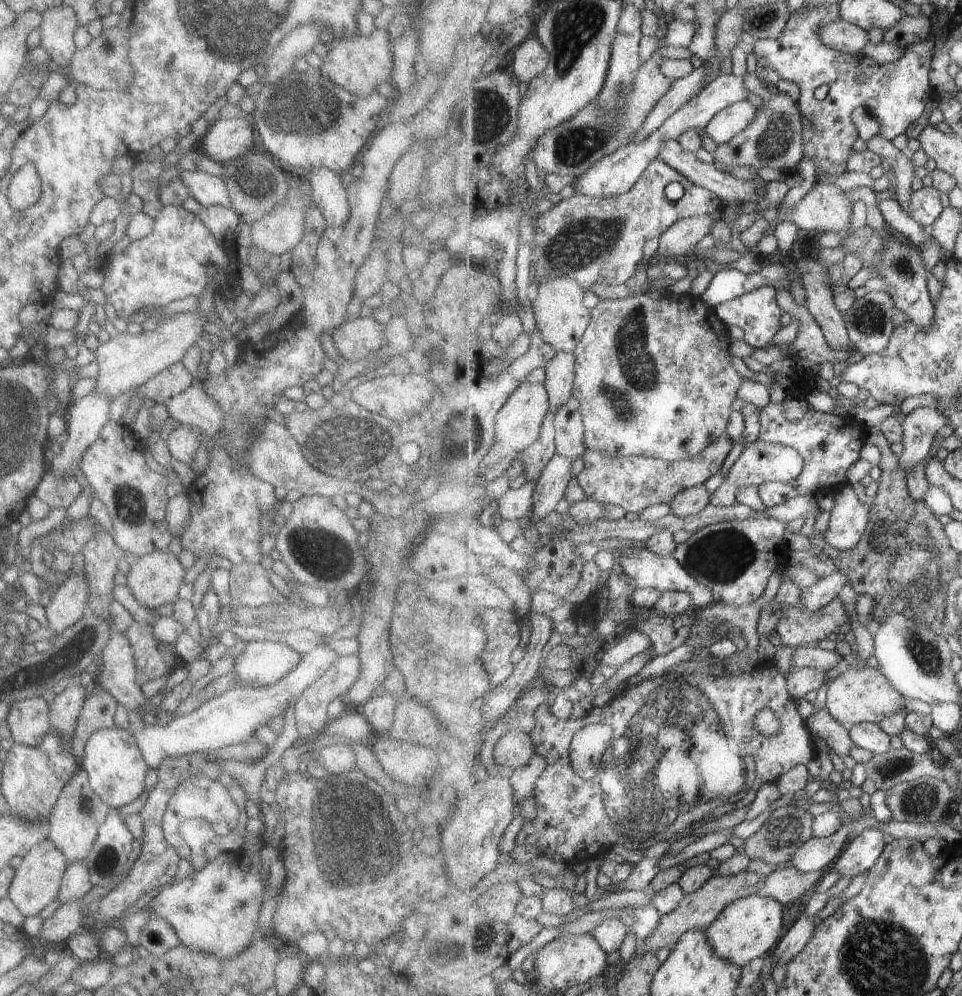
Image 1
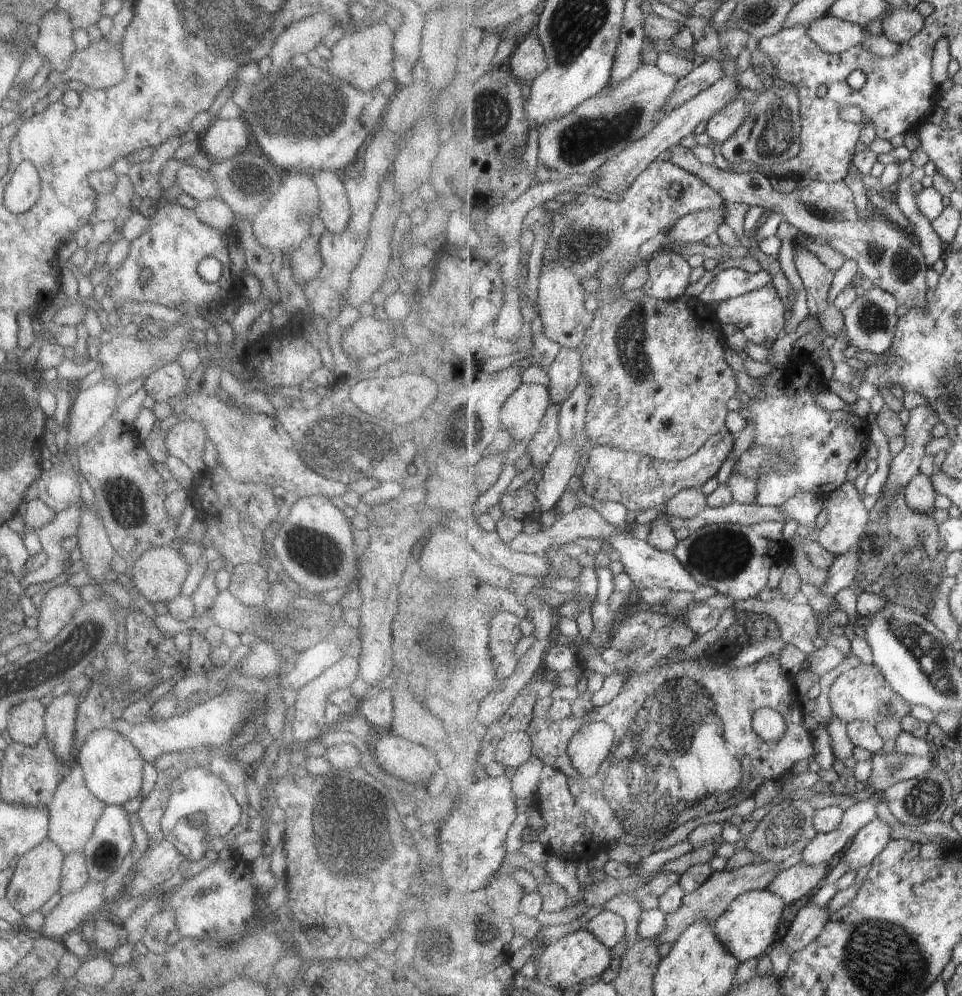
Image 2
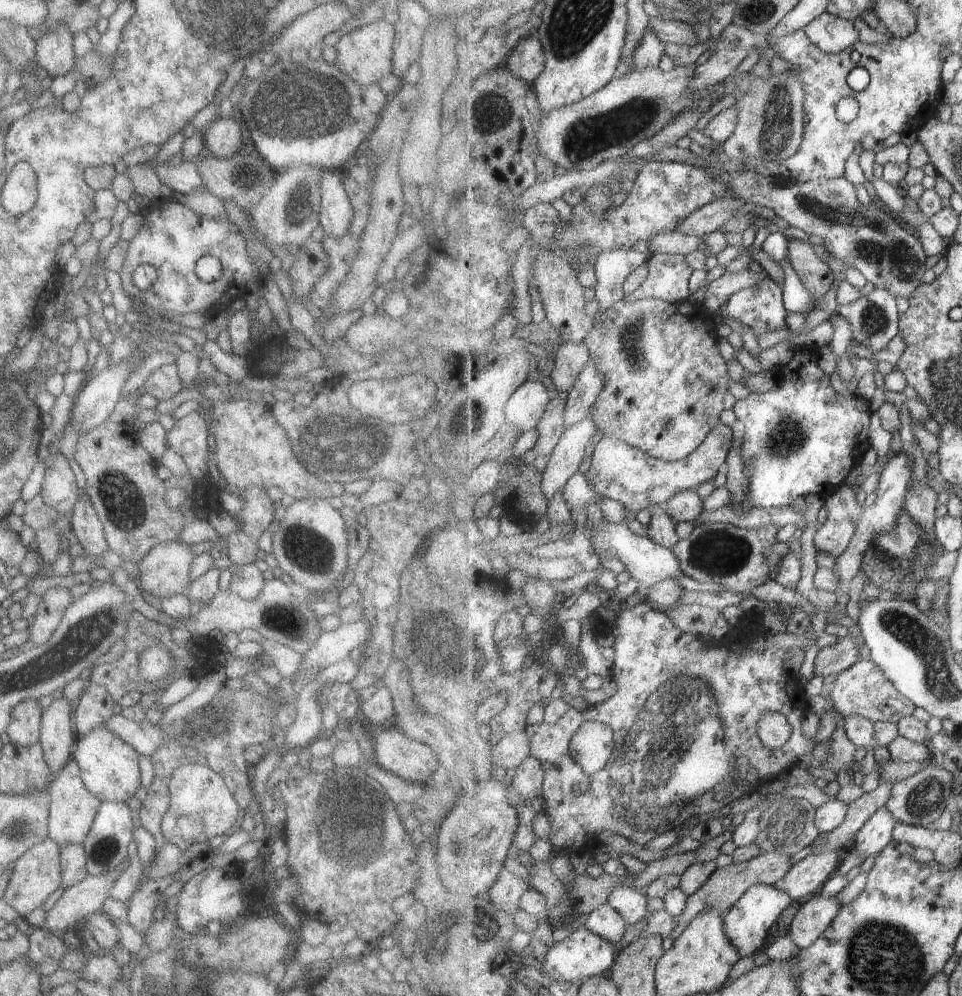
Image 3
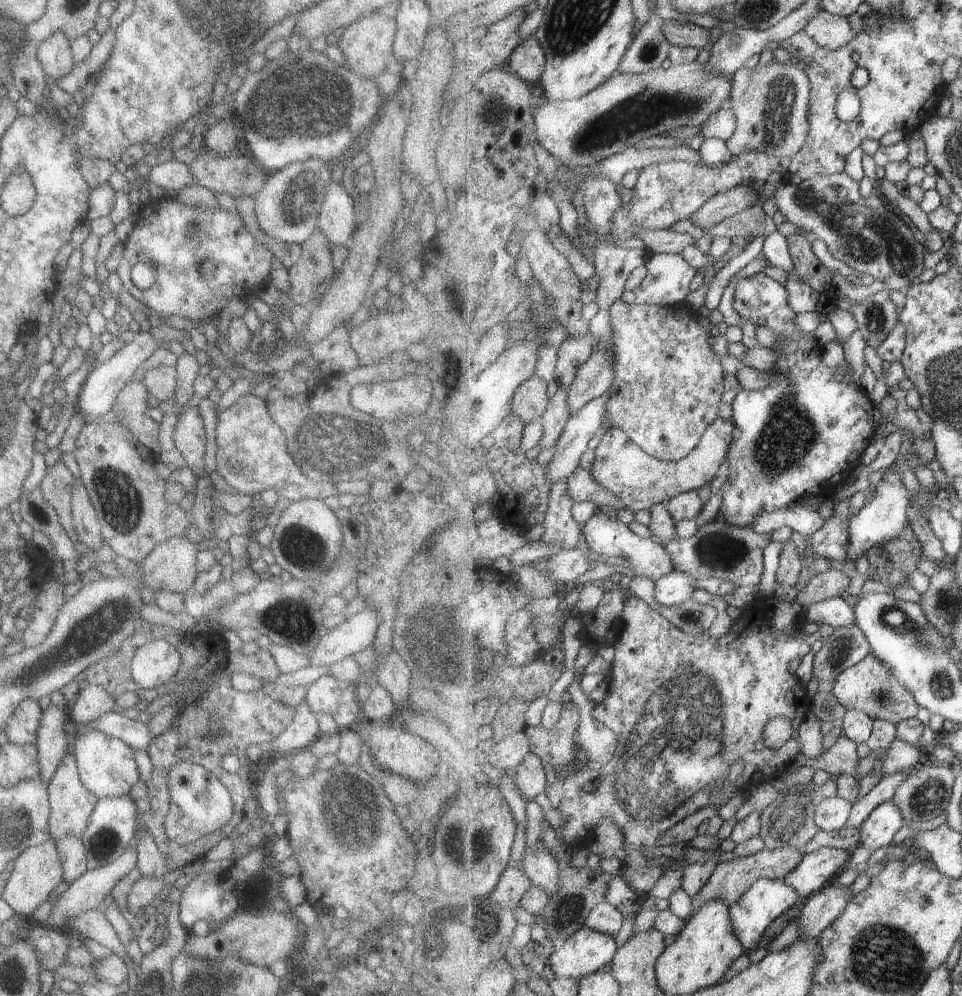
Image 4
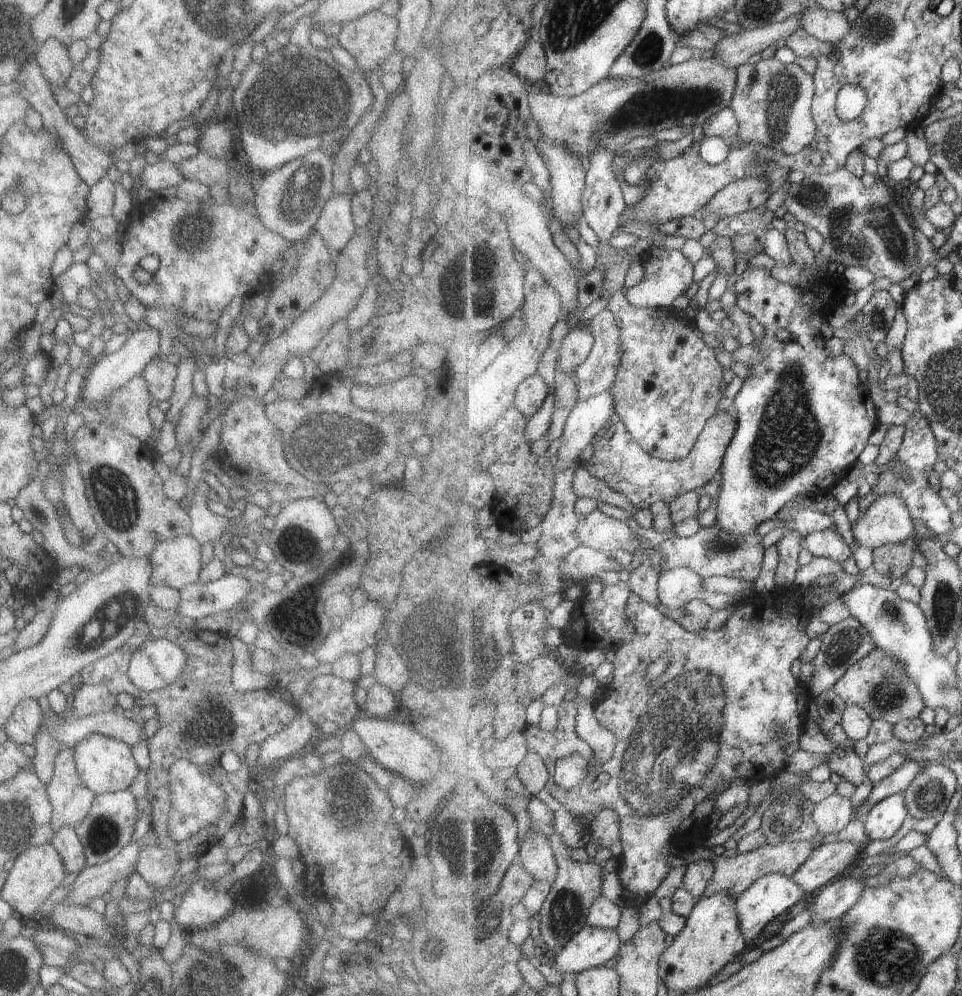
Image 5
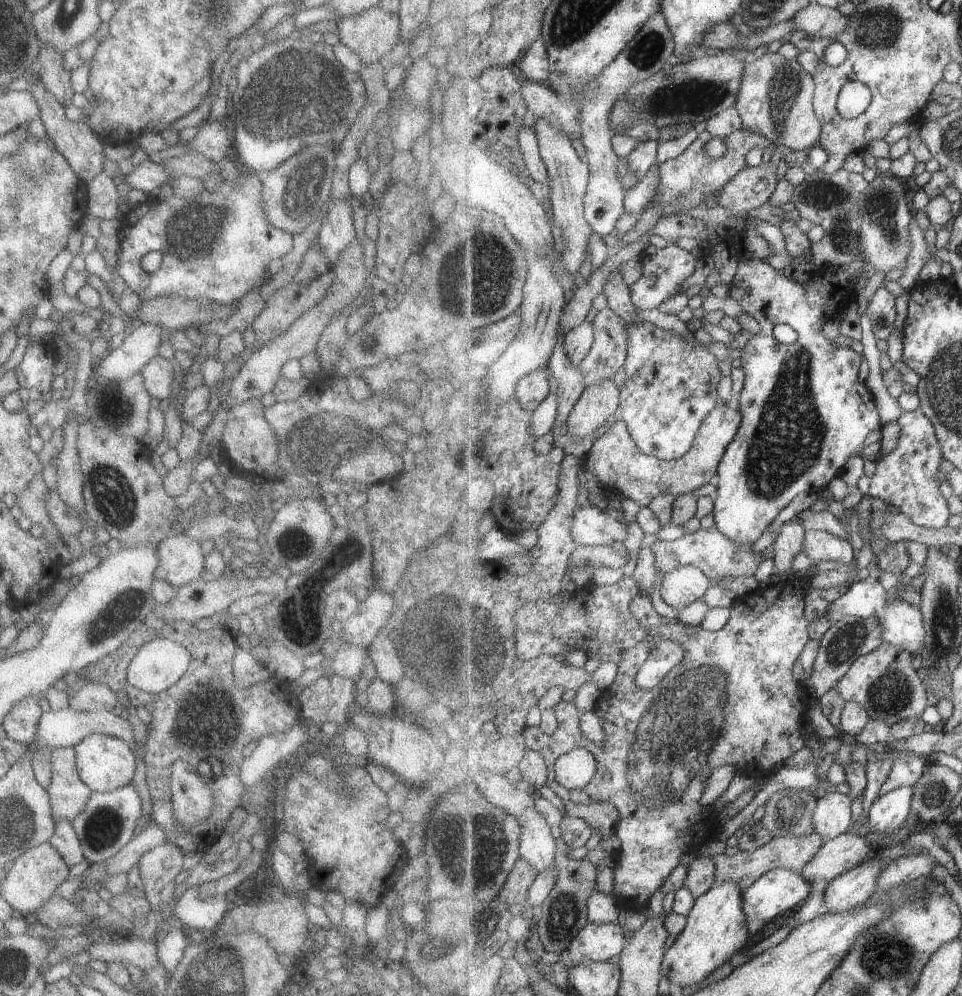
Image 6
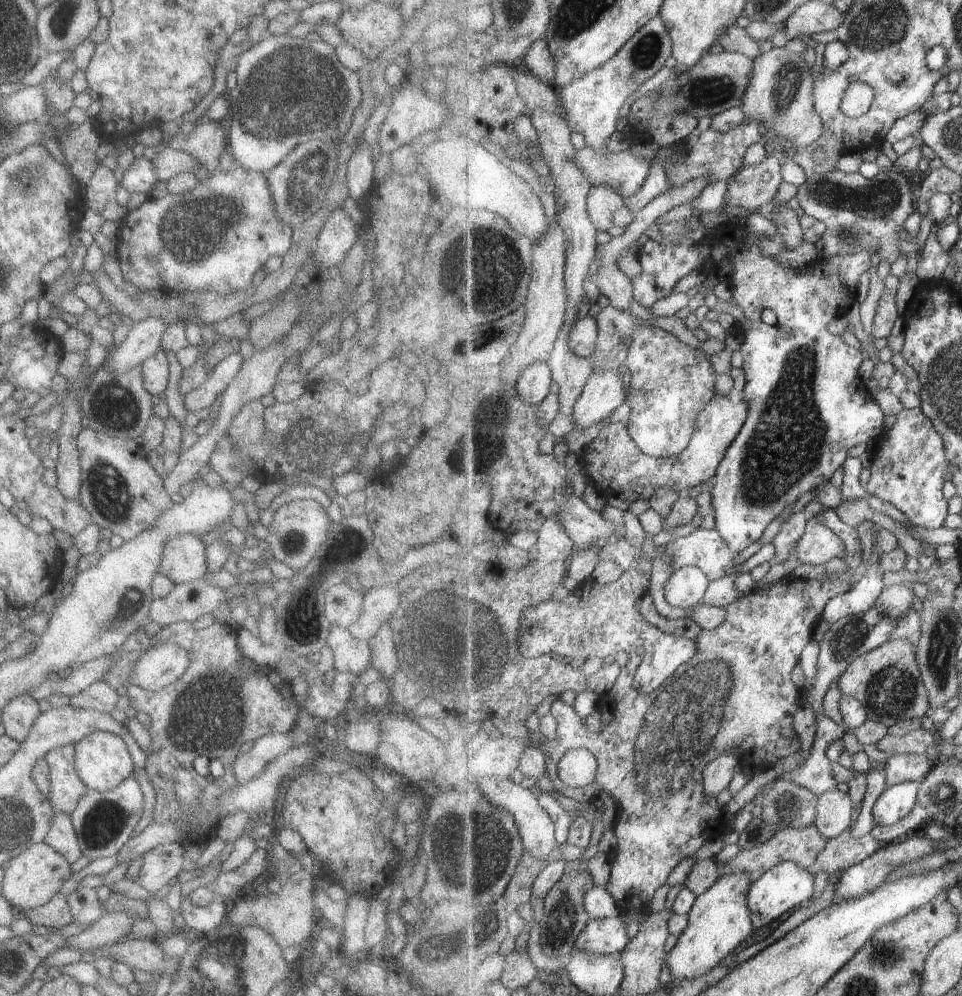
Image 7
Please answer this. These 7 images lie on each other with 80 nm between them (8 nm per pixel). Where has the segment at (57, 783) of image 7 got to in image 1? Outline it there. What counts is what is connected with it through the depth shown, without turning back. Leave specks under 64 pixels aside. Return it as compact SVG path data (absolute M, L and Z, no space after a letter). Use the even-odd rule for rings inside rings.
M77 768L61 789L55 804L51 807L49 816L46 818L48 826L46 838L61 852L67 863L83 862L97 836L99 825L103 822L109 809L110 807L90 789L85 771Z

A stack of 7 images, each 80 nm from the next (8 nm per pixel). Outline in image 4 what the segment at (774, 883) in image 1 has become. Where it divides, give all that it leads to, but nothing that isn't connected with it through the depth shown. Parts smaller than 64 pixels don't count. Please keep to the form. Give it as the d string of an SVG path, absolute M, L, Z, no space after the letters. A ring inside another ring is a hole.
M821 847L804 856L797 868L785 877L785 884L792 886L806 901L831 884L847 868L849 859L850 854L844 847Z

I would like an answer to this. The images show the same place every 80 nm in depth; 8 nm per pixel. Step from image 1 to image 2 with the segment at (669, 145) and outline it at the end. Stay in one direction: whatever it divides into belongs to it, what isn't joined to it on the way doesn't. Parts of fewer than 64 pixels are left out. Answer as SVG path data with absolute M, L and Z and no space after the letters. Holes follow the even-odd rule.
M680 143L670 146L664 159L687 169L703 182L713 187L724 198L726 205L744 202L748 206L762 206L772 213L781 213L786 221L796 226L801 232L811 236L822 236L829 240L830 246L845 256L859 263L860 272L883 290L890 292L908 310L928 305L928 272L930 266L925 262L925 255L914 235L905 232L898 224L885 217L874 208L872 218L866 210L859 213L855 208L853 190L841 181L828 183L815 181L797 191L779 193L773 190L769 174L762 169L749 173L724 172L714 164L703 162L694 153Z

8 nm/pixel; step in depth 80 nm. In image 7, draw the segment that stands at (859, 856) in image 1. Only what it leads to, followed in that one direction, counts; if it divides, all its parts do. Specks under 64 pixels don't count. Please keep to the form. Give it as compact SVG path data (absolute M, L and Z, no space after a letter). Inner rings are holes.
M906 781L881 794L874 808L875 825L893 826L903 820L919 802L920 788L921 782Z

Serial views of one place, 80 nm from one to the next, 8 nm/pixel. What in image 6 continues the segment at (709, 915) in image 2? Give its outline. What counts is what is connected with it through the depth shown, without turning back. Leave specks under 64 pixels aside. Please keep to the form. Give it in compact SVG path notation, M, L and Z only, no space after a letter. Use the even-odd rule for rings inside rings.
M810 833L806 836L783 836L783 838L774 838L769 844L757 848L755 851L740 851L732 857L725 855L712 856L715 867L717 868L716 883L739 882L741 890L749 889L759 878L764 877L771 870L777 868L791 868L792 870L803 872L805 866L813 861L815 854L818 854L826 844L821 834Z

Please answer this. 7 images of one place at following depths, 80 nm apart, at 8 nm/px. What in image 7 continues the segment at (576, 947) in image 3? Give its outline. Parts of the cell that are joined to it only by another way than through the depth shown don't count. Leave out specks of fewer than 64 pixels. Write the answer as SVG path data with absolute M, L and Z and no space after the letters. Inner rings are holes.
M621 918L591 919L581 932L575 948L601 955L621 955L629 945L628 924Z

